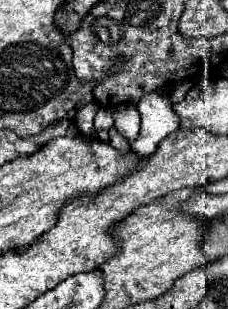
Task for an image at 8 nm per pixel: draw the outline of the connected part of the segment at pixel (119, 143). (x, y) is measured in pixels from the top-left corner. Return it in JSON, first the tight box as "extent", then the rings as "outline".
{"extent":[109,127,129,153],"outline":[[[114,127],[109,130],[109,135],[110,143],[116,149],[122,151],[123,153],[126,153],[129,150],[129,142],[123,136],[121,136],[121,134],[119,134],[119,132],[117,132]]]}

